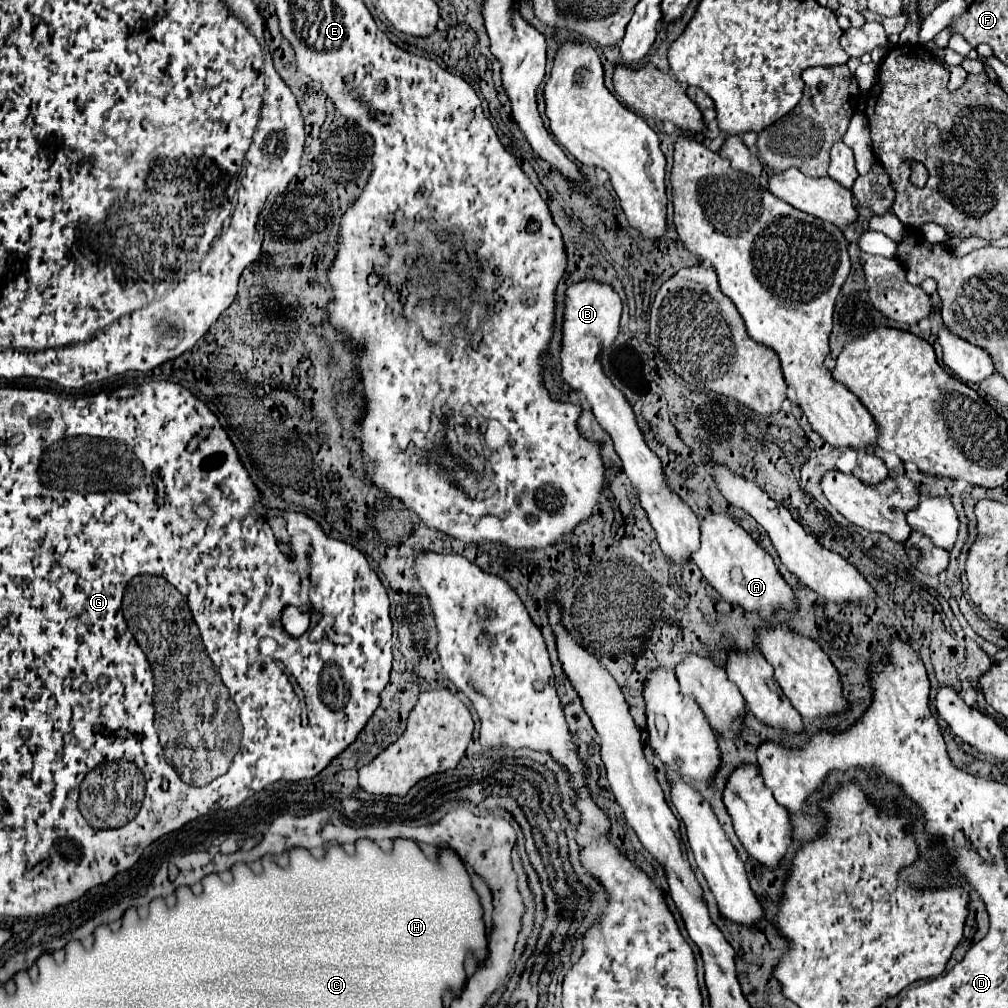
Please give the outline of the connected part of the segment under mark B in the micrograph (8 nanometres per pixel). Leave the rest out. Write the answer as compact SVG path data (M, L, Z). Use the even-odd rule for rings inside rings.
M581 281L567 289L565 323L563 323L563 351L561 351L563 373L561 375L573 389L581 391L585 395L585 399L589 401L599 425L611 435L611 439L615 443L615 451L619 453L619 457L623 461L623 469L625 469L627 477L631 479L631 483L637 489L645 489L645 493L663 493L665 489L671 491L669 479L661 467L661 459L647 447L631 403L613 385L613 381L605 375L603 365L599 361L603 343L613 343L617 339L621 309L623 309L621 297L605 283Z

